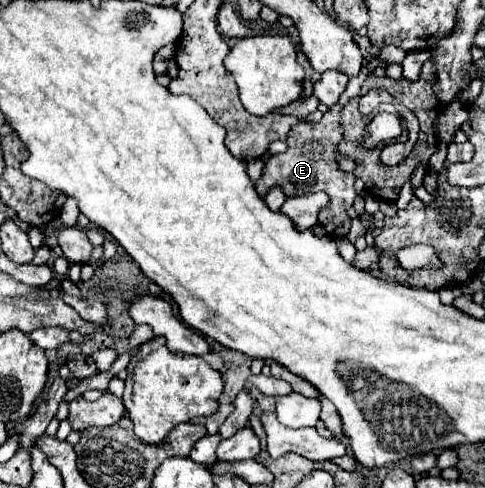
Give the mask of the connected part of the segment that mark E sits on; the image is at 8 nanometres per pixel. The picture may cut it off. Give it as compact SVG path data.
M358 76L350 78L348 88L342 92L340 102L338 102L338 120L332 114L324 114L320 122L308 124L308 122L298 122L294 128L290 128L286 144L288 150L280 156L270 156L270 160L266 162L266 168L262 170L262 178L256 182L256 190L260 192L260 196L266 194L266 188L270 186L284 186L284 192L288 196L302 196L302 194L314 194L314 192L326 192L330 196L330 204L326 208L322 208L318 220L320 226L326 228L328 236L332 238L342 238L348 234L350 230L350 218L346 214L346 208L352 206L354 202L354 176L346 174L338 168L336 164L336 148L342 142L342 128L340 128L340 108L354 96L360 96L360 86L364 80L360 80Z

